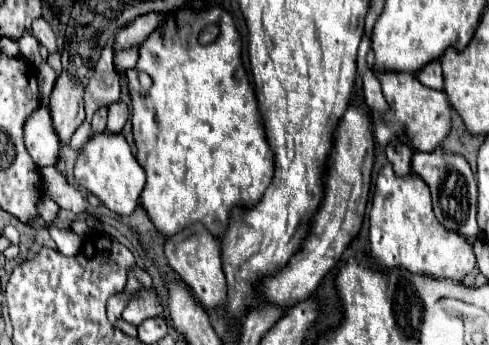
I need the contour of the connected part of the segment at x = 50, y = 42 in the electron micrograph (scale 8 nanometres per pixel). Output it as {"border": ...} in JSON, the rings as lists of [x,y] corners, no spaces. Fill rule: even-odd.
{"border":[[[44,18],[34,20],[34,24],[32,24],[32,32],[34,32],[34,38],[36,38],[42,46],[48,48],[50,54],[58,52],[58,46],[56,46],[56,34],[52,32],[50,24],[48,24]]]}

